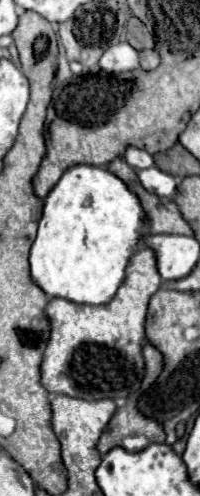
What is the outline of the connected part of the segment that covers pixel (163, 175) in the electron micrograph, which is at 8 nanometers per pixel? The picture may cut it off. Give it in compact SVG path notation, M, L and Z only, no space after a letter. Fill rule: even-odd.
M157 166L147 168L147 170L139 170L139 180L149 192L153 192L157 196L173 198L177 194L177 186L179 186L177 178L173 174L159 170Z

